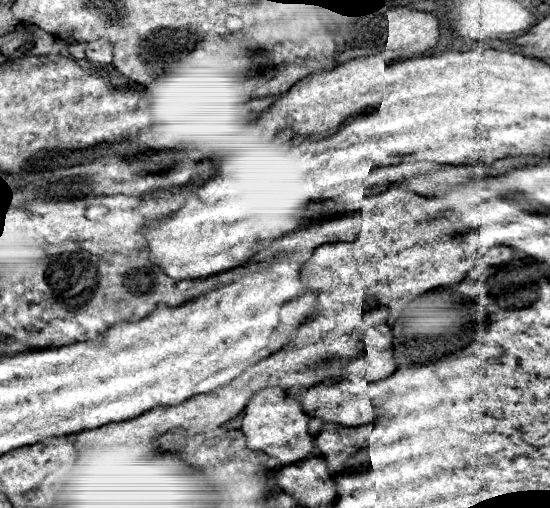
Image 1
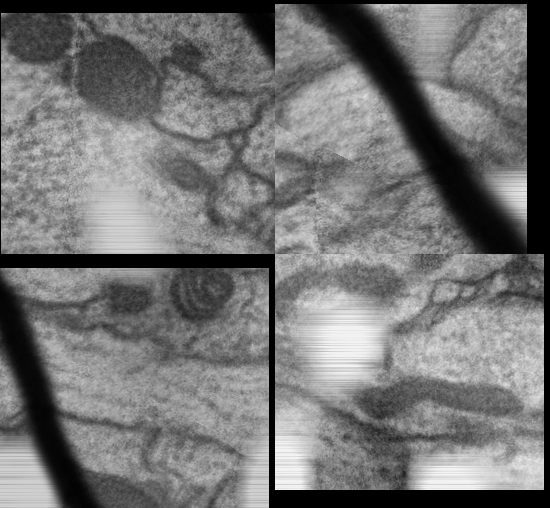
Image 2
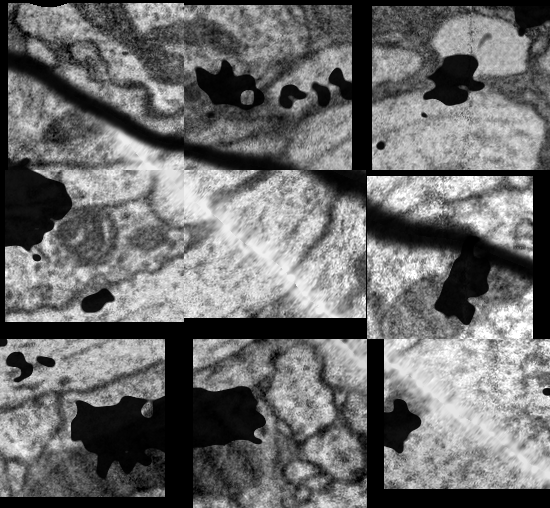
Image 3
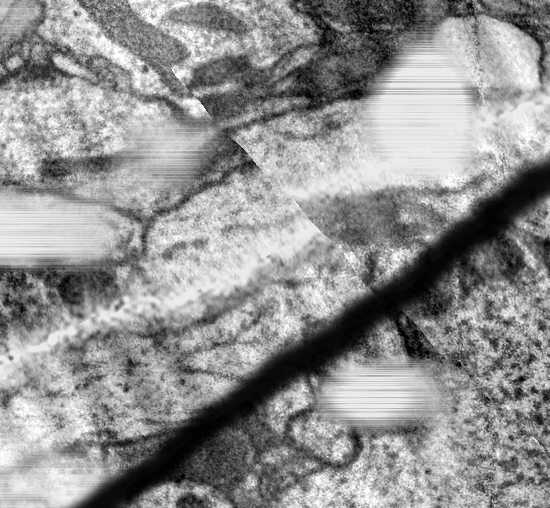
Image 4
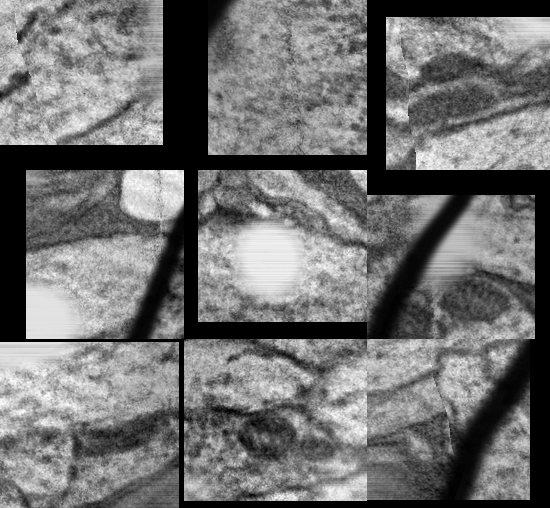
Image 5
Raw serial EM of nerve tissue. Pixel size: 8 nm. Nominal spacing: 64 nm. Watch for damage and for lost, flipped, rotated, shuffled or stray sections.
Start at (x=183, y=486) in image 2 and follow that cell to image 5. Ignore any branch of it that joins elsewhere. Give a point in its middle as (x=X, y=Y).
(x=42, y=467)

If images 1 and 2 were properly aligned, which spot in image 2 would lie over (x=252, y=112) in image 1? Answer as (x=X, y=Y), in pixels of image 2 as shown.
(x=288, y=354)

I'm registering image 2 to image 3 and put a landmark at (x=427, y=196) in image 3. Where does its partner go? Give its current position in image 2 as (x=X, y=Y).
(x=385, y=161)

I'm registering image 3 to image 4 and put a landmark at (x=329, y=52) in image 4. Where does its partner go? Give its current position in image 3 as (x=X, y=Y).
(x=313, y=53)

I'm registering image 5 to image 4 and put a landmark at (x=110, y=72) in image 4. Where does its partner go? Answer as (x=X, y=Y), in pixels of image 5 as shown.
(x=306, y=216)

